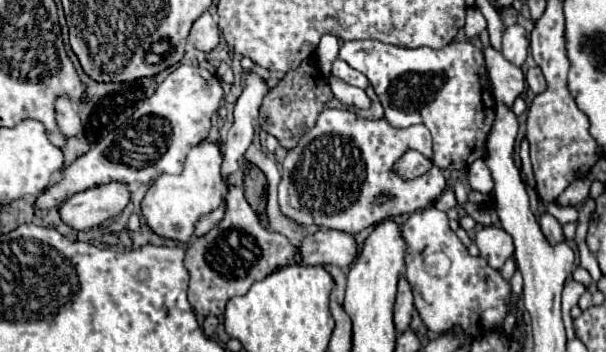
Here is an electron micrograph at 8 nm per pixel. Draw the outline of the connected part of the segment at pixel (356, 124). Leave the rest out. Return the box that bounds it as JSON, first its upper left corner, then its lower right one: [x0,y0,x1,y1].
[279,110,447,234]

